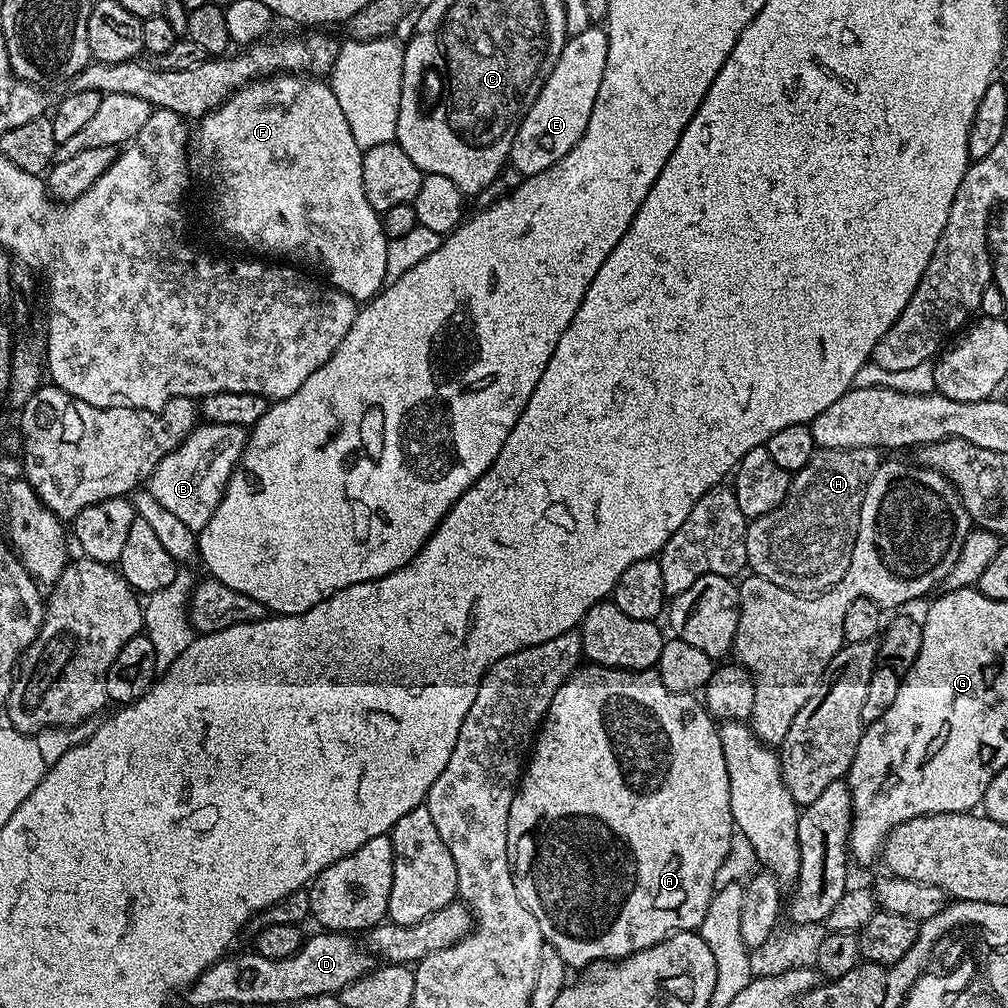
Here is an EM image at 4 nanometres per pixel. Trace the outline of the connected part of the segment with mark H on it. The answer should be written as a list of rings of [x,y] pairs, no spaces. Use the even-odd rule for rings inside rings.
[[[822,448],[819,449],[810,458],[810,462],[806,462],[806,466],[802,466],[802,470],[798,470],[792,476],[792,488],[788,491],[788,496],[780,507],[775,508],[773,512],[767,512],[761,516],[755,517],[748,525],[748,533],[746,534],[746,558],[748,559],[747,567],[751,569],[757,576],[764,576],[770,582],[774,582],[774,586],[782,586],[791,592],[799,592],[801,594],[815,594],[817,592],[825,592],[828,588],[833,588],[840,579],[846,574],[846,570],[850,566],[850,554],[854,550],[854,542],[858,534],[858,526],[860,525],[860,507],[864,501],[864,495],[868,489],[868,484],[874,478],[874,474],[878,470],[878,466],[882,463],[882,452],[878,448]]]

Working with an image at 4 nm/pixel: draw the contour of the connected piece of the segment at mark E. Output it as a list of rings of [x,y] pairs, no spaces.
[[[589,26],[582,34],[569,36],[550,78],[544,80],[538,98],[528,107],[516,131],[508,159],[521,177],[554,166],[586,134],[586,122],[590,122],[590,110],[594,110],[594,98],[598,98],[598,86],[602,86],[607,57],[608,33],[603,27]]]

